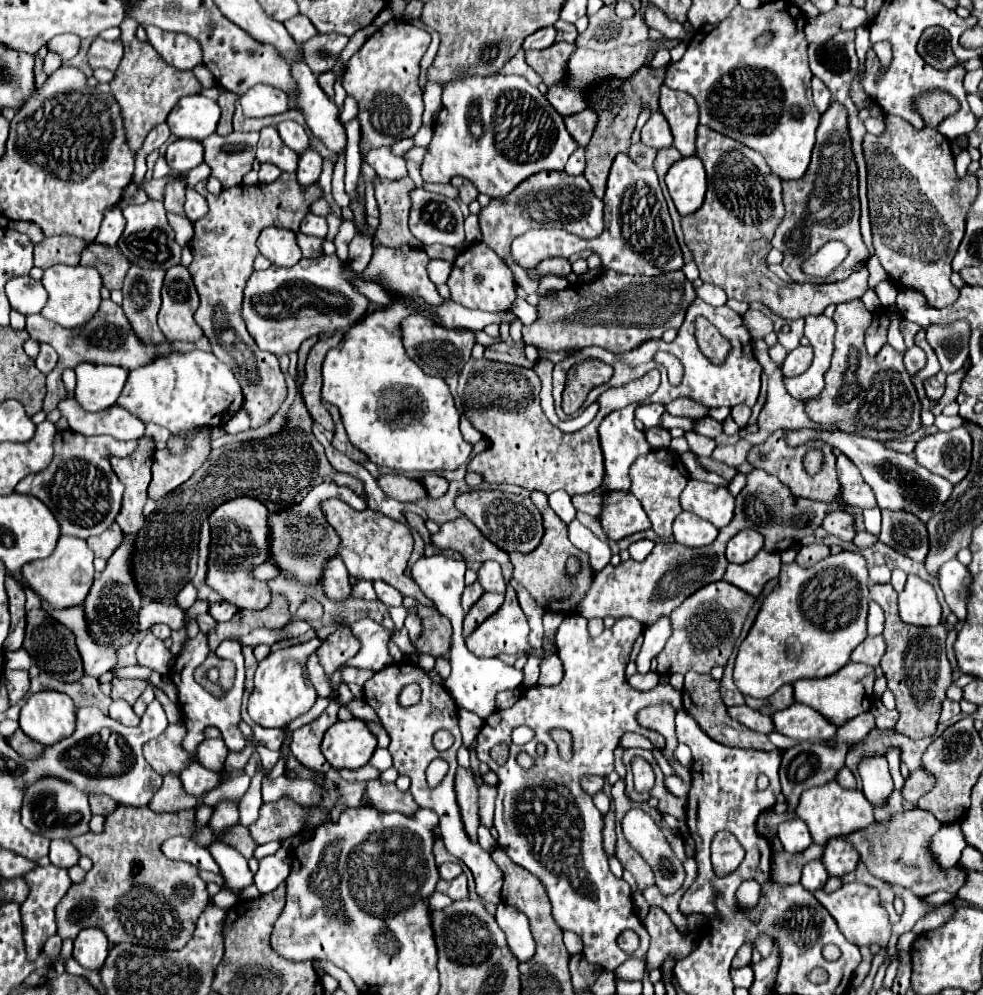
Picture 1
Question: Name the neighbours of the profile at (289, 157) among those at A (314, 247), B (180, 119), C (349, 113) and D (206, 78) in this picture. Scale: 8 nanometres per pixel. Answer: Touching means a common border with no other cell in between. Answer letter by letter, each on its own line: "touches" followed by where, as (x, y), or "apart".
A: apart
B: apart
C: apart
D: apart

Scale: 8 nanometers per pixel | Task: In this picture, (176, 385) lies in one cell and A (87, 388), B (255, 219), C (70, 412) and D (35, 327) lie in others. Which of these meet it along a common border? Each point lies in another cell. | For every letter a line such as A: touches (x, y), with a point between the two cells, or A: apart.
A: touches (122, 388)
B: touches (226, 365)
C: touches (131, 413)
D: touches (151, 363)

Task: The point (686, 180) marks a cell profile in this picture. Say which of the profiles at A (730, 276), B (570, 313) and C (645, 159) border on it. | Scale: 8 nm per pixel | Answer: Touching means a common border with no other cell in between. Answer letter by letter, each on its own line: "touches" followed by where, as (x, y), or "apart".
A: touches (706, 186)
B: apart
C: apart

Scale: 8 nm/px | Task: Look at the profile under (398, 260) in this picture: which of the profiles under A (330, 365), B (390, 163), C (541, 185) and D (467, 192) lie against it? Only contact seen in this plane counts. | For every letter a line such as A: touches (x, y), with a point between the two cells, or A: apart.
A: touches (421, 299)
B: apart
C: apart
D: apart

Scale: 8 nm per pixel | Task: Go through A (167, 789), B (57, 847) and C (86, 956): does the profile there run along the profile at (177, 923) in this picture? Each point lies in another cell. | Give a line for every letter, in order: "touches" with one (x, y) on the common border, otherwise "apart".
A: touches (168, 812)
B: touches (76, 848)
C: touches (94, 927)

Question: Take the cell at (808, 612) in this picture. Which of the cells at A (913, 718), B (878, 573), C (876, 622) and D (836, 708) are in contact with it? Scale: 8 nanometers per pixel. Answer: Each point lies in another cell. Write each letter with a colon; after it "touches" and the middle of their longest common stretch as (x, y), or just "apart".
A: touches (868, 590)
B: touches (867, 575)
C: touches (866, 619)
D: touches (821, 677)

